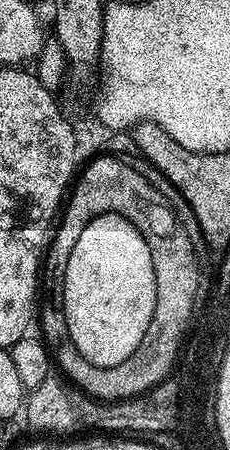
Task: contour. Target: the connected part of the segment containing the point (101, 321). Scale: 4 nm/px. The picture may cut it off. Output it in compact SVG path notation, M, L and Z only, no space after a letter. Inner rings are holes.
M104 213L95 219L91 219L91 223L87 223L87 227L83 227L83 235L79 235L79 240L75 242L75 247L71 247L71 255L63 263L61 294L63 295L63 307L65 308L67 331L69 332L67 341L73 349L74 347L77 348L78 354L76 353L76 356L86 365L119 367L123 363L123 359L129 358L135 351L135 347L139 347L139 343L143 343L143 335L147 331L147 323L151 323L153 312L155 311L155 267L151 263L151 247L147 247L147 239L143 239L141 232L127 219L120 217L118 213Z

